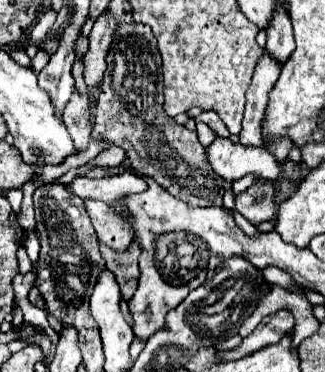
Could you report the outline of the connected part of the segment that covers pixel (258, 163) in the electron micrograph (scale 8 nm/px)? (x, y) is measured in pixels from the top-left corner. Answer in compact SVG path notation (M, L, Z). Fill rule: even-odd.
M220 137L214 139L212 145L208 145L208 163L212 163L212 169L228 183L238 181L248 173L256 173L260 179L278 179L280 175L284 175L294 183L300 183L304 179L302 169L292 159L286 159L280 163L280 161L276 161L276 157L272 153L268 153L268 147L252 147L252 145L232 143L230 139L220 139Z

